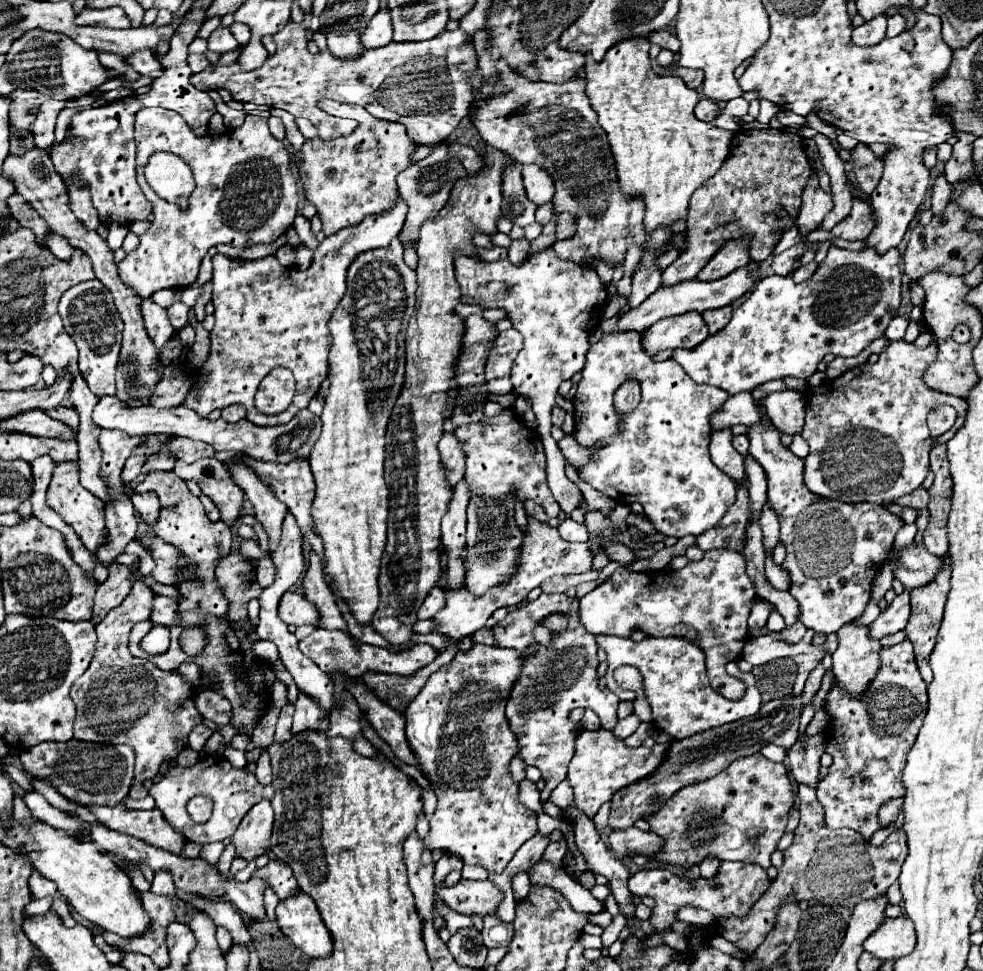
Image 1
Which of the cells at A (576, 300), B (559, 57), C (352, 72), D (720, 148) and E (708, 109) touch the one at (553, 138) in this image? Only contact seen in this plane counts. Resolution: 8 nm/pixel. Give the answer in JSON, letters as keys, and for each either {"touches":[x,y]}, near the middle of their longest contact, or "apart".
{"A":{"touches":[564,258]},"B":{"touches":[556,82]},"C":{"touches":[470,85]},"D":{"touches":[620,187]},"E":"apart"}

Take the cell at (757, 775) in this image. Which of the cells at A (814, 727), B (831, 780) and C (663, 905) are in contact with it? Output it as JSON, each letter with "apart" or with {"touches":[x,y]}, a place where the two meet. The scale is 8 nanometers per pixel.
{"A":"apart","B":"apart","C":{"touches":[744,862]}}

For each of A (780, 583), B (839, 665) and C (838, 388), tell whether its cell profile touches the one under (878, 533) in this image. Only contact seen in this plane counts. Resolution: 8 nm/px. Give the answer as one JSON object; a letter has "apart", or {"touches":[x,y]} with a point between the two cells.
{"A":{"touches":[788,575]},"B":{"touches":[845,624]},"C":{"touches":[834,499]}}

